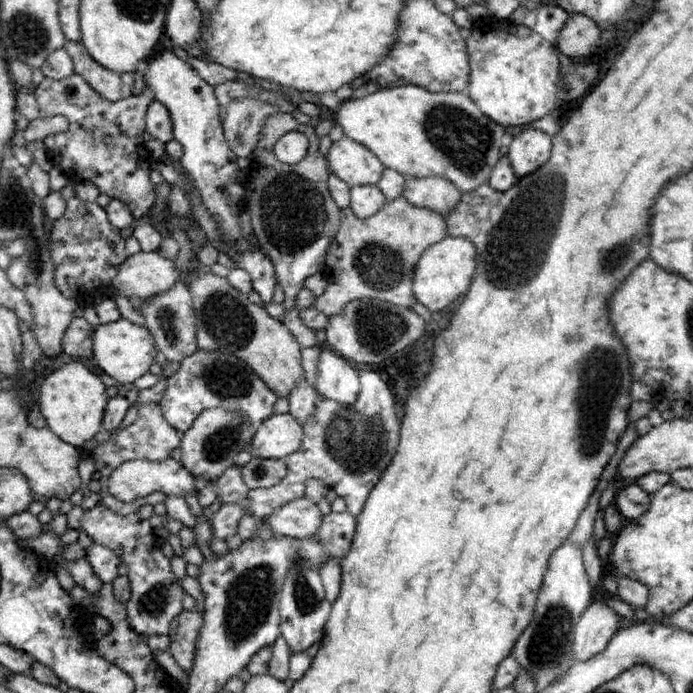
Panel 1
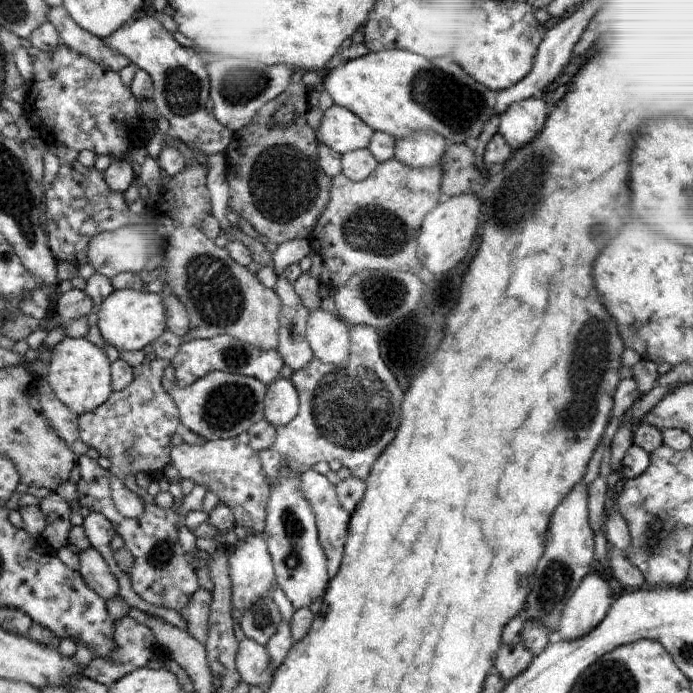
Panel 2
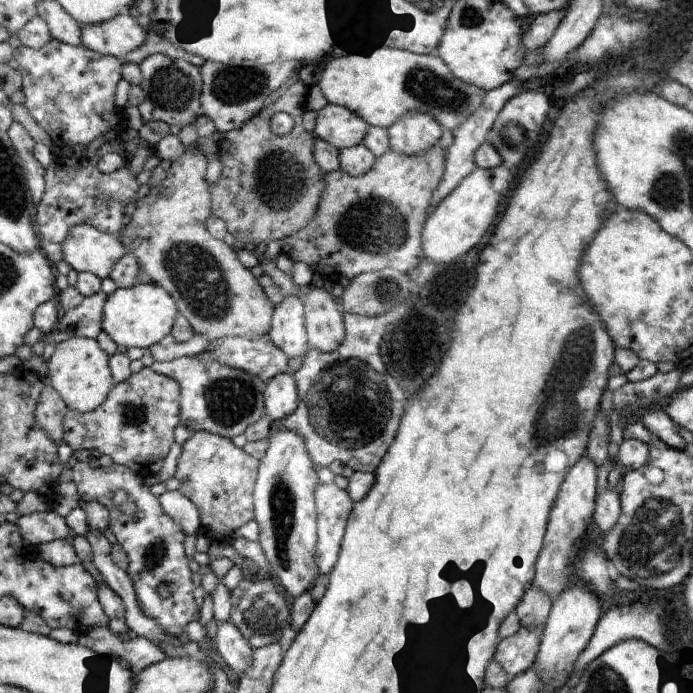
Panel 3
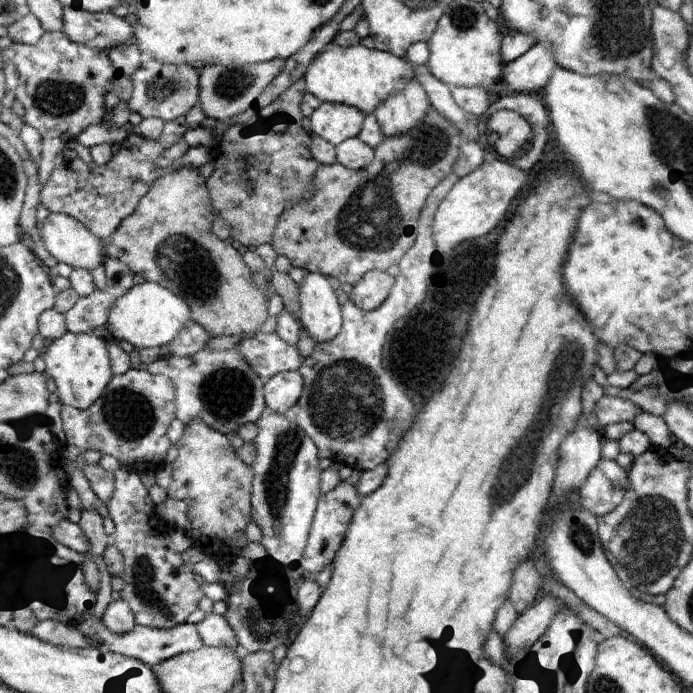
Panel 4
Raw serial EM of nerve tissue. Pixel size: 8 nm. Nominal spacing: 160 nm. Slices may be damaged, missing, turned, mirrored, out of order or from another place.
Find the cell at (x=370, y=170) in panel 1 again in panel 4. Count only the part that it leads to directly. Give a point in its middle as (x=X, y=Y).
(x=334, y=122)

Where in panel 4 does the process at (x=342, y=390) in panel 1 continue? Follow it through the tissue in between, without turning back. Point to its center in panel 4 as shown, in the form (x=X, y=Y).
(x=319, y=312)

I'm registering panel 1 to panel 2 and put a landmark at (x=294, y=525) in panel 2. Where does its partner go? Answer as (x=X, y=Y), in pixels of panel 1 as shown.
(x=290, y=554)

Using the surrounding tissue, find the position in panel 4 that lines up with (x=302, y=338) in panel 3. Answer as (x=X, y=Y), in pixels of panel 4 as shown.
(x=302, y=338)

